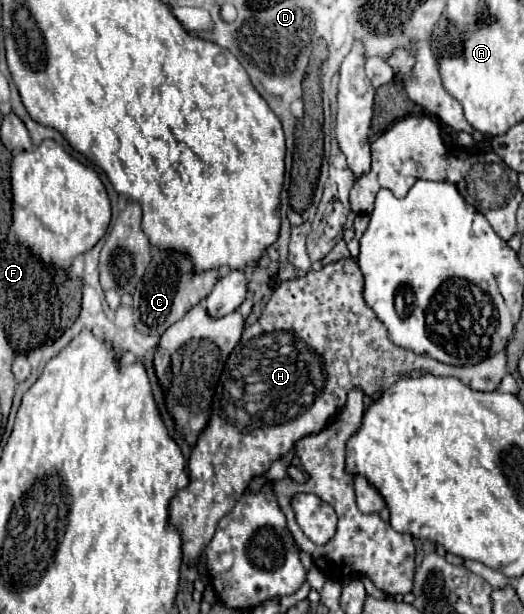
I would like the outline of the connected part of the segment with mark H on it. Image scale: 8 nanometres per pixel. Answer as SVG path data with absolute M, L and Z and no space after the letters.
M355 259L335 261L325 265L321 271L309 271L299 279L283 281L271 295L259 321L243 331L239 345L229 355L213 397L209 423L201 431L189 457L189 485L171 499L169 521L181 533L183 561L193 563L203 553L203 547L211 541L219 519L235 507L235 501L239 501L255 475L265 475L269 465L285 455L295 441L321 431L331 421L337 409L345 403L351 387L363 389L367 397L379 397L379 393L389 389L399 377L421 377L427 373L437 377L457 377L475 391L495 391L507 375L507 353L495 353L477 365L451 367L395 345L387 337L385 325L363 301L363 275Z

